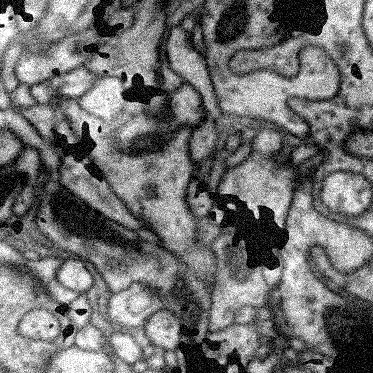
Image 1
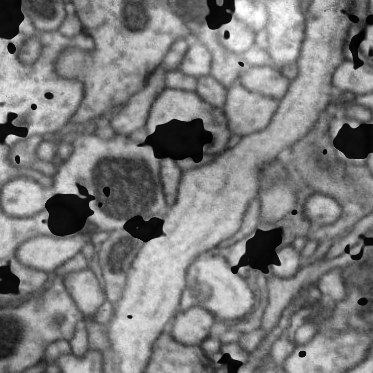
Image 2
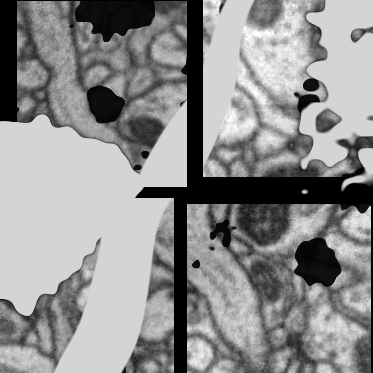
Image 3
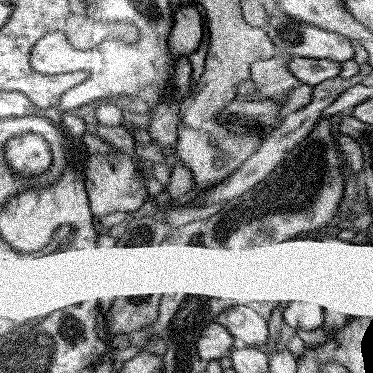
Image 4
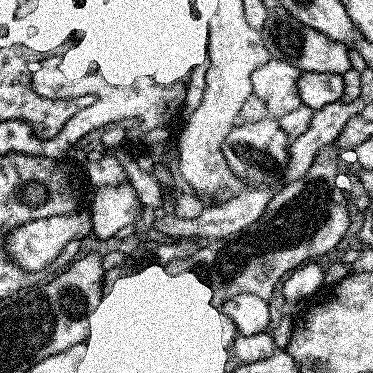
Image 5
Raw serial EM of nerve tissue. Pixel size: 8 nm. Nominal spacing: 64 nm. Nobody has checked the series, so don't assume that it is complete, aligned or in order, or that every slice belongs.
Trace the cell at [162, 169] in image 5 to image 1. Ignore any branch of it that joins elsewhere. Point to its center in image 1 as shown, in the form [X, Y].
[245, 149]

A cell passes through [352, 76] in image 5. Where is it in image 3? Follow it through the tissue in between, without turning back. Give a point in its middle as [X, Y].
[25, 106]

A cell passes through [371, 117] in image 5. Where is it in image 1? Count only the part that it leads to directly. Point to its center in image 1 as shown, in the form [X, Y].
[0, 96]

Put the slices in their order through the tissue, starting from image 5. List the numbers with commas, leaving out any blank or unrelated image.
5, 4, 1, 3, 2

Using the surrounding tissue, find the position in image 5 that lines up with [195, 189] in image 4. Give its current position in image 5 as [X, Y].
[196, 215]

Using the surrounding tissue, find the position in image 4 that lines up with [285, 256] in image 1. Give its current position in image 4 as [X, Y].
[86, 236]

